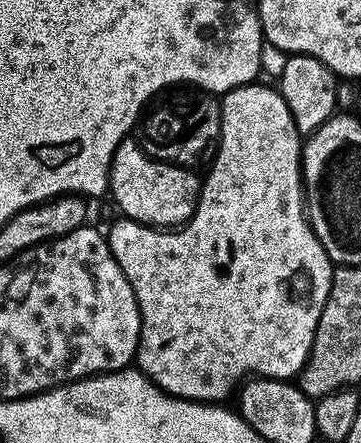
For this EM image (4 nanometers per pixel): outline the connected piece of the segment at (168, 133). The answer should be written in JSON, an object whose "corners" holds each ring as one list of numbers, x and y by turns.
{"corners":[[214,96,198,97,202,98,192,99,190,106,178,98,172,99,170,106,166,102,158,101,147,105,136,123,136,141,149,158,160,162,186,164,189,163,189,158,194,158,198,154,193,143,197,138,198,146,202,150,217,143,222,132,222,103]]}

